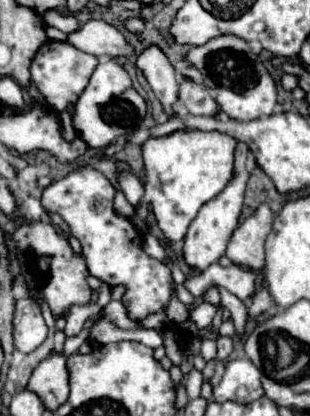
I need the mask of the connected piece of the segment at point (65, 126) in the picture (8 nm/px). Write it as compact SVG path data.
M62 111L58 113L58 119L60 119L60 129L62 129L62 135L66 141L74 141L76 133L74 133L74 127L72 127L72 117L70 117L70 111Z

